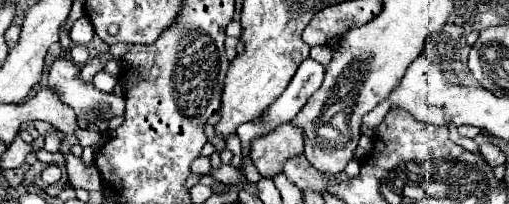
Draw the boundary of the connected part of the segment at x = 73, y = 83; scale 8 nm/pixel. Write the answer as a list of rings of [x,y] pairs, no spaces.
[[[57,59],[49,69],[49,83],[47,83],[59,97],[77,113],[79,127],[87,129],[95,121],[111,121],[125,113],[125,99],[117,97],[115,93],[103,93],[93,83],[81,81],[81,69],[71,59]]]

